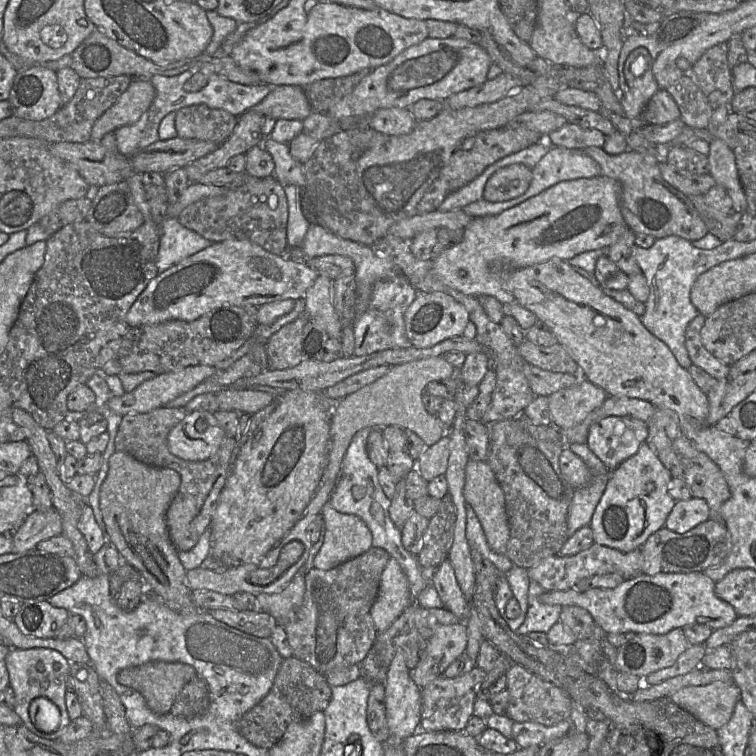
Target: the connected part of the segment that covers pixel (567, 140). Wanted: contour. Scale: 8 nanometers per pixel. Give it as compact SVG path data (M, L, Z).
M567 122L545 139L550 146L584 150L587 147L603 147L606 136L597 129L584 129L577 124Z

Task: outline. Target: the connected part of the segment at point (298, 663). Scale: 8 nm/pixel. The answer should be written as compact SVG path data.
M295 656L285 658L270 691L239 719L237 730L254 746L270 749L282 738L291 723L307 719L317 711L324 711L331 696L331 686L323 674Z

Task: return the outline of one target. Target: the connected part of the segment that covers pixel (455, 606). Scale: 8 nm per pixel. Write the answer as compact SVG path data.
M449 559L436 568L431 584L435 587L444 608L450 610L459 620L466 621L470 614L470 603L460 589Z

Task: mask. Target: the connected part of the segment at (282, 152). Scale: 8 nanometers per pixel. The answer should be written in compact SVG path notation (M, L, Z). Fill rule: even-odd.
M266 138L264 148L275 163L273 177L284 187L295 185L303 190L305 186L303 165L293 158L289 145Z

